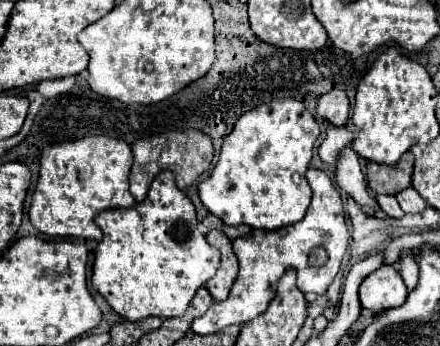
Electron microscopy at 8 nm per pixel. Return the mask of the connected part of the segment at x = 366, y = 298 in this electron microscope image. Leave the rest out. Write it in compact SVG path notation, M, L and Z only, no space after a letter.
M384 264L382 268L368 274L360 286L360 302L374 314L402 306L408 296L406 284L394 264Z

